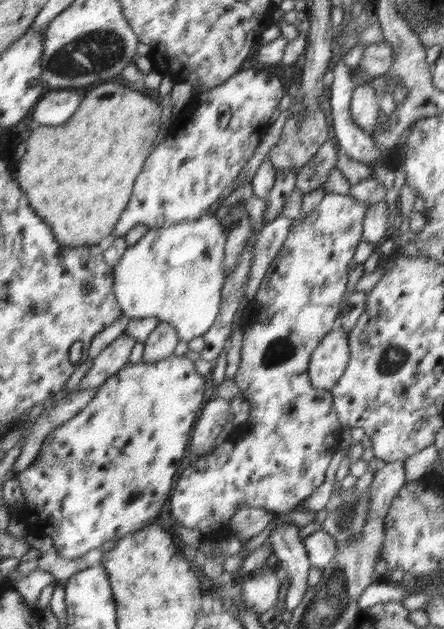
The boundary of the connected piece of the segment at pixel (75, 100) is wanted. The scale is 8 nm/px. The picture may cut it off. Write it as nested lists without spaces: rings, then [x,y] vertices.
[[[57,89],[47,93],[31,112],[31,127],[58,126],[68,122],[80,107],[81,101],[82,96],[78,92],[70,92],[66,89]]]

